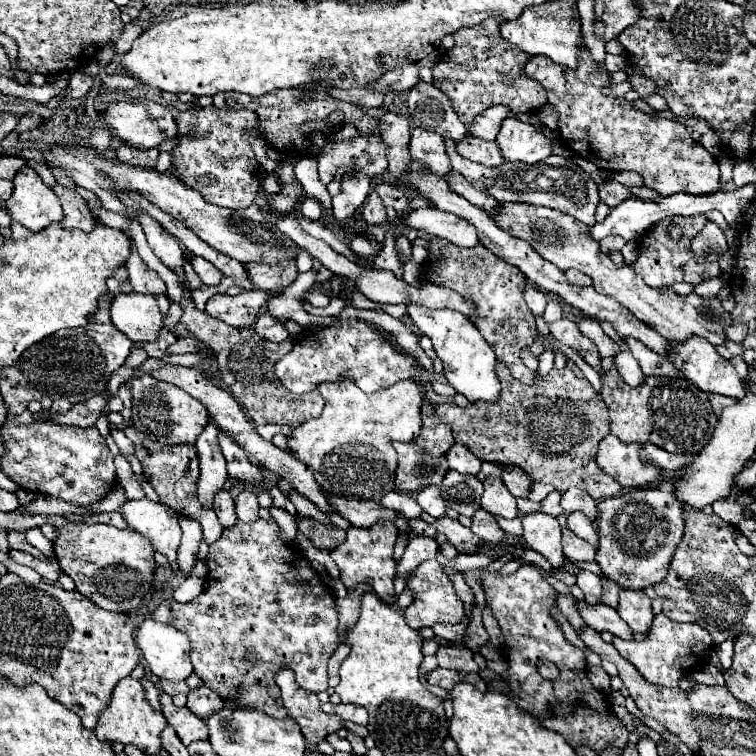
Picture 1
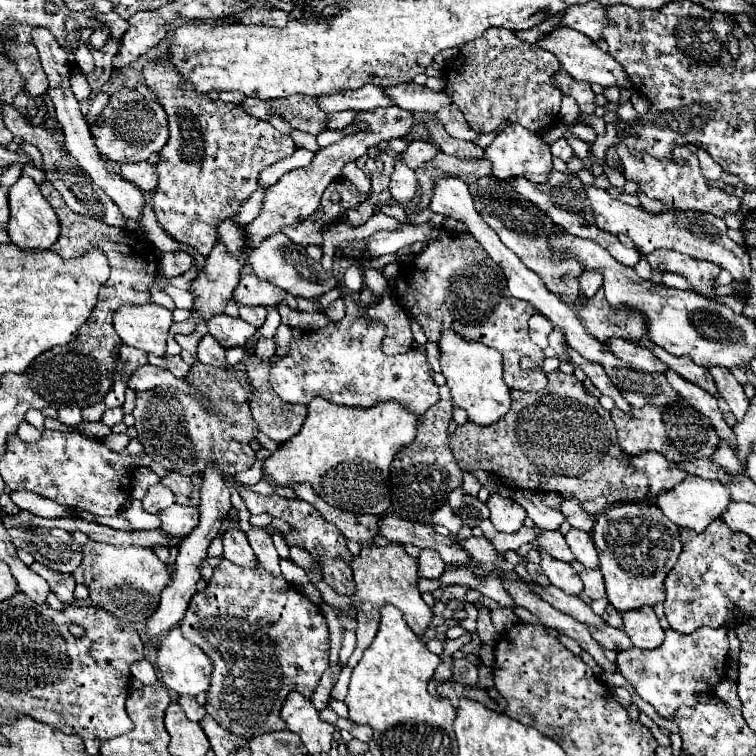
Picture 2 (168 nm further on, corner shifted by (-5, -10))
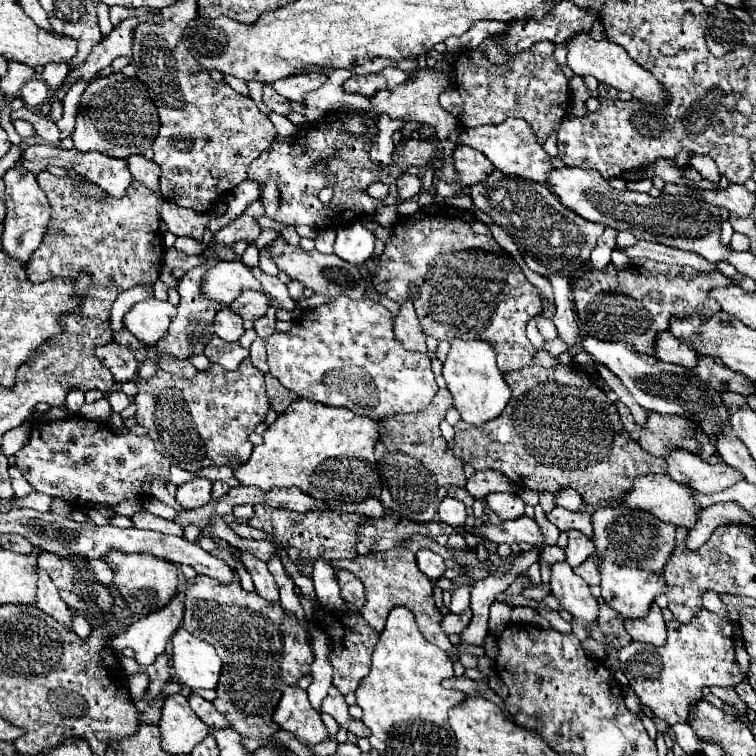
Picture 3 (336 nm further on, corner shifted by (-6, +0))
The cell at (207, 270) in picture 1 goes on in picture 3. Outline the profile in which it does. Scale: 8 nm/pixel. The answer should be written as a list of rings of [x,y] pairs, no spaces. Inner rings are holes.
[[[246,291],[234,303],[230,303],[230,309],[236,311],[242,319],[252,321],[254,317],[260,317],[262,313],[266,313],[266,305],[268,305],[268,299],[264,297],[264,293]]]

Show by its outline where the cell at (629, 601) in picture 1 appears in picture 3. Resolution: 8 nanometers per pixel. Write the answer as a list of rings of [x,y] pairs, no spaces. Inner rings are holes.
[[[652,603],[650,613],[642,619],[626,619],[626,631],[634,641],[650,643],[650,645],[664,645],[666,643],[666,623],[662,619],[662,611],[656,603]]]

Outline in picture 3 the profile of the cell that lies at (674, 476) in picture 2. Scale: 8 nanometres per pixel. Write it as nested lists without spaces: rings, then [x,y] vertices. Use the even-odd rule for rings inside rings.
[[[672,449],[670,455],[666,457],[666,463],[668,463],[668,475],[674,481],[686,483],[692,489],[706,495],[724,491],[730,485],[744,479],[742,473],[738,473],[736,469],[728,465],[710,465],[704,459],[684,449]]]

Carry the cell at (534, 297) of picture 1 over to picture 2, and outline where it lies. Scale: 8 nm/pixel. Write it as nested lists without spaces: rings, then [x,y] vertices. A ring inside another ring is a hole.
[[[533,315],[529,319],[529,337],[533,343],[537,343],[541,349],[547,347],[547,335],[553,331],[553,323],[549,323],[549,319],[545,319],[543,315]]]

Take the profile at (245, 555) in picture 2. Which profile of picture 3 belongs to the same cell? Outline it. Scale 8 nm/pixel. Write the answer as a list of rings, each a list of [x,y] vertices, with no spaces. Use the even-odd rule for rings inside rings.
[[[238,549],[238,551],[240,551],[240,559],[242,559],[244,567],[252,575],[252,581],[254,581],[258,595],[262,595],[268,601],[278,601],[278,587],[276,587],[274,577],[270,575],[266,563],[260,561],[258,557],[254,557],[252,553],[244,551],[244,549]]]

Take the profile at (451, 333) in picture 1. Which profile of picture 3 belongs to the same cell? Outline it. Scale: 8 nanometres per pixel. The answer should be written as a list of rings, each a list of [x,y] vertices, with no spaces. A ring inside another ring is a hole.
[[[452,339],[450,341],[450,353],[444,361],[444,379],[446,387],[450,389],[454,397],[454,407],[458,407],[462,421],[470,425],[484,425],[486,421],[498,417],[502,409],[506,407],[512,389],[504,381],[504,375],[496,367],[496,351],[492,349],[490,343],[486,341],[462,341],[462,339]]]

